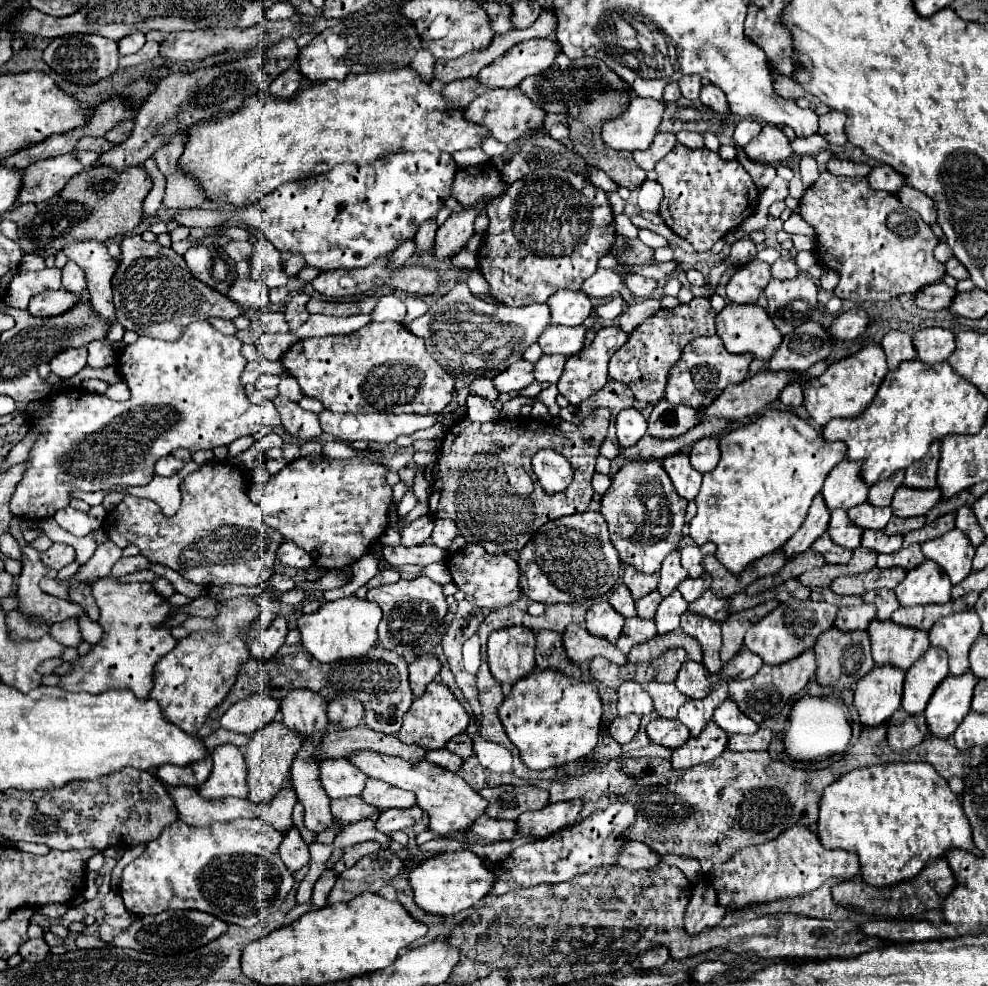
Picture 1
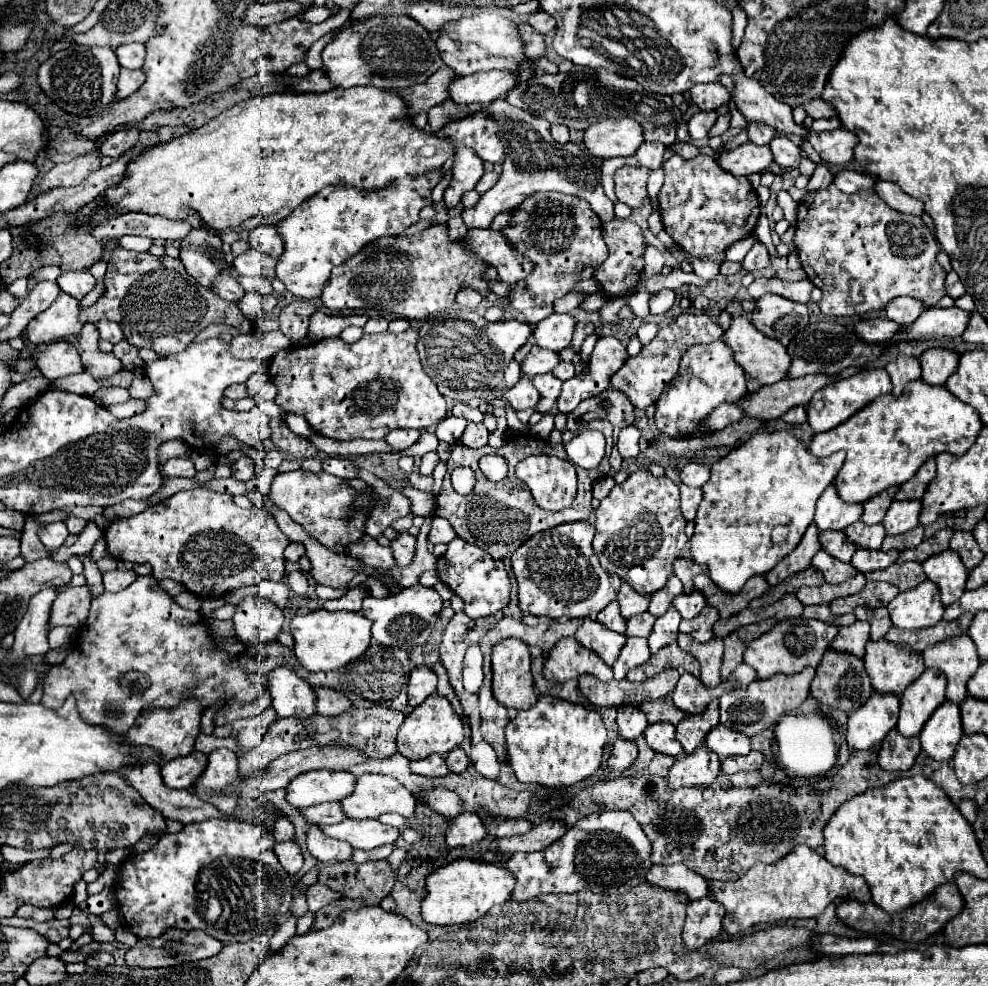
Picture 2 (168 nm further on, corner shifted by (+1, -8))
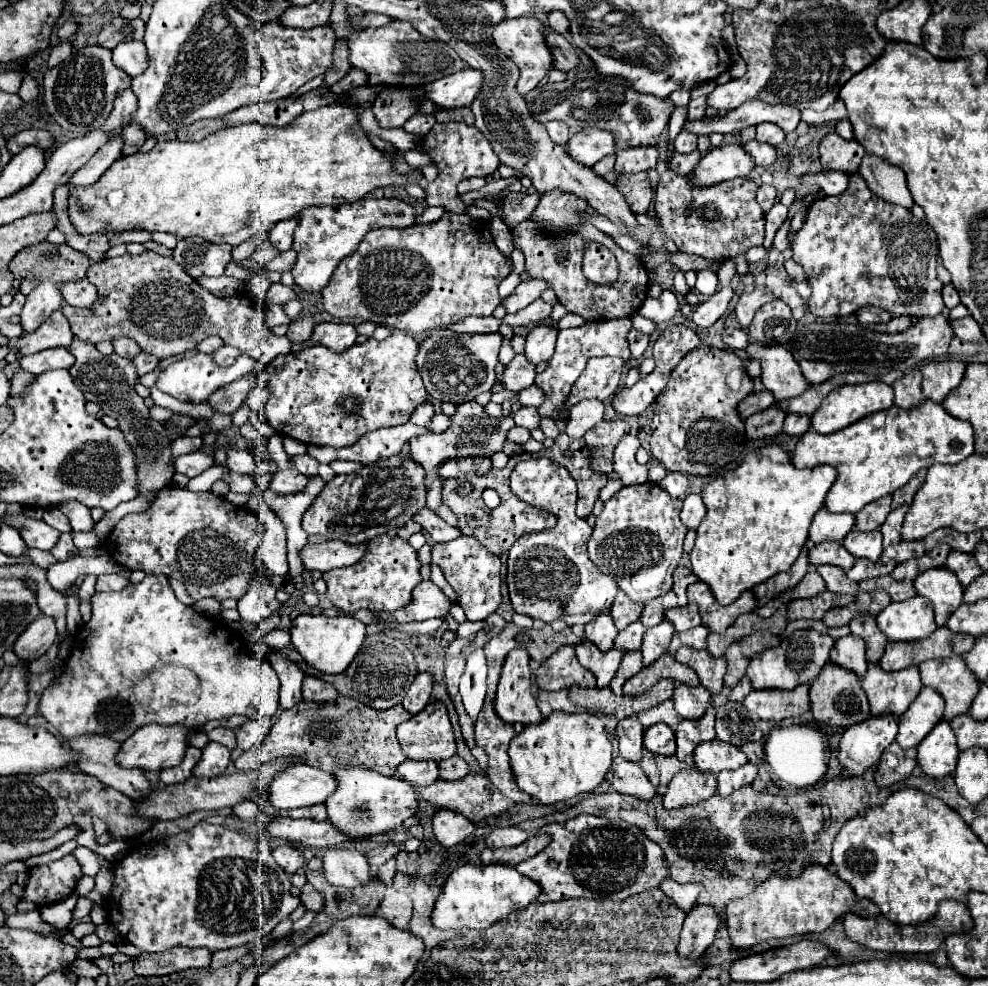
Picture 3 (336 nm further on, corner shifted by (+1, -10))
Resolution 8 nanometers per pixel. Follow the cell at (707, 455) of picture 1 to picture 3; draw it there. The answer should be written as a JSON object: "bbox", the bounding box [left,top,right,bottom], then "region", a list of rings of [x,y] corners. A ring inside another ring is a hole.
{"bbox":[659,473,689,499],"region":[[[667,473],[667,475],[661,479],[659,485],[663,487],[663,491],[669,493],[669,497],[681,499],[681,497],[685,497],[685,491],[687,491],[687,487],[689,487],[689,481],[687,481],[687,475]]]}

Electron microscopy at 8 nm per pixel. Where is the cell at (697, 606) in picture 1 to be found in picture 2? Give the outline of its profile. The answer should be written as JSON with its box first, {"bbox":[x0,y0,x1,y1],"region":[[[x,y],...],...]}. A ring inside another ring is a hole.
{"bbox":[679,605,719,643],"region":[[[707,605],[695,619],[683,619],[679,631],[681,631],[681,633],[689,633],[689,635],[693,635],[697,641],[705,643],[705,641],[711,641],[711,639],[715,637],[715,633],[713,633],[713,623],[715,623],[717,619],[719,619],[717,609],[713,609],[713,607]]]}

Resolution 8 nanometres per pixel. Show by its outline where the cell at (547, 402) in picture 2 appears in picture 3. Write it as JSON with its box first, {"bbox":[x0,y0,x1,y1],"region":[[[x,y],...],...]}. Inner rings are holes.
{"bbox":[515,385,545,407],"region":[[[531,385],[531,387],[527,387],[525,391],[517,393],[515,399],[517,399],[517,403],[519,403],[521,407],[539,407],[539,405],[543,403],[545,395],[543,395],[543,391],[541,391],[539,387]]]}

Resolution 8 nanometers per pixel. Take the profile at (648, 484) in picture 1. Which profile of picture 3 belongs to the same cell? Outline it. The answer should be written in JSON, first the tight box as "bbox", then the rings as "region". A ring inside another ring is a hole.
{"bbox":[587,483,687,603],"region":[[[645,483],[623,487],[605,503],[587,543],[589,559],[601,573],[613,577],[617,585],[637,603],[665,595],[673,585],[673,571],[683,555],[687,527],[679,519],[681,501],[671,499],[659,485]]]}

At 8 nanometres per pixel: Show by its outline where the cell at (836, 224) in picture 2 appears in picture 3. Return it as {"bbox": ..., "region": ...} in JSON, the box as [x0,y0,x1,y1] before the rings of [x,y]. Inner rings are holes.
{"bbox":[791,173,943,317],"region":[[[853,173],[849,187],[835,197],[825,197],[809,207],[801,231],[791,243],[793,259],[805,269],[807,281],[813,289],[807,307],[815,317],[841,317],[851,315],[859,307],[873,305],[889,311],[893,317],[937,317],[943,311],[941,289],[937,279],[937,237],[925,219],[917,219],[909,209],[897,207],[869,191],[865,179]]]}

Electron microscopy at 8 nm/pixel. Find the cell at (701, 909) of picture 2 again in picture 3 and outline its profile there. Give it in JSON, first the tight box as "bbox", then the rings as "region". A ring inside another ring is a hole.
{"bbox":[677,905,721,959],"region":[[[707,905],[695,907],[685,917],[677,953],[683,959],[699,959],[707,951],[707,947],[713,943],[719,925],[721,925],[721,919],[711,907]]]}

